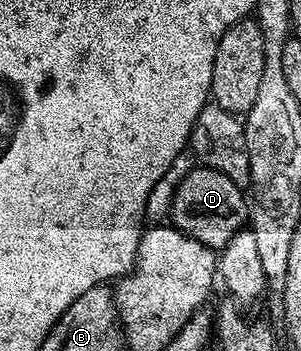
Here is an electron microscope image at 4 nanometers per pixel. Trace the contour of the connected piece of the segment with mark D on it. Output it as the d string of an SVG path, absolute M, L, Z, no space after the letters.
M193 167L181 179L170 212L171 224L177 229L217 251L223 249L238 230L245 228L249 217L250 205L245 190L234 184L222 171L207 167Z

